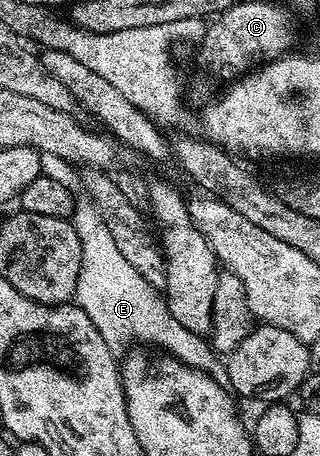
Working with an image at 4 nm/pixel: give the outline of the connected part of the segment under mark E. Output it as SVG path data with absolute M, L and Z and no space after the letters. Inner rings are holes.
M86 198L76 199L69 217L72 226L77 230L77 238L81 244L79 259L79 277L75 283L74 303L85 314L89 314L89 322L97 326L97 330L108 344L118 346L126 340L140 340L143 344L156 344L156 349L170 354L190 368L211 370L217 359L210 343L202 335L191 333L181 326L170 314L164 297L151 284L125 262L121 250L113 243L105 222L101 222L101 214Z

